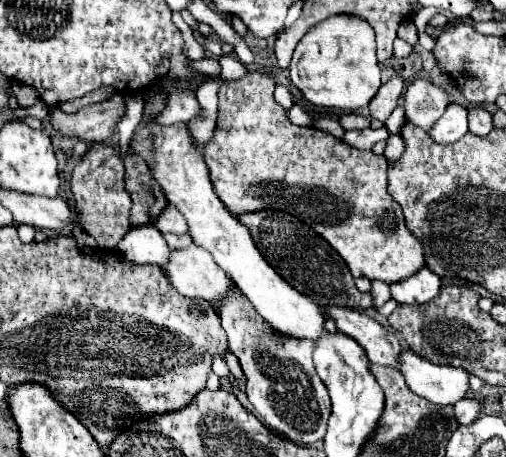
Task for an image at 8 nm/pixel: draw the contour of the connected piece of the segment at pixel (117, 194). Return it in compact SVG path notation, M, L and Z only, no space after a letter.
M91 143L87 153L81 157L81 161L75 165L71 175L71 191L75 195L75 207L79 211L79 221L83 223L83 229L95 237L97 245L103 249L113 249L121 241L121 237L131 229L129 213L131 213L131 197L125 189L125 167L121 155L115 151L115 147L107 147L105 143Z

